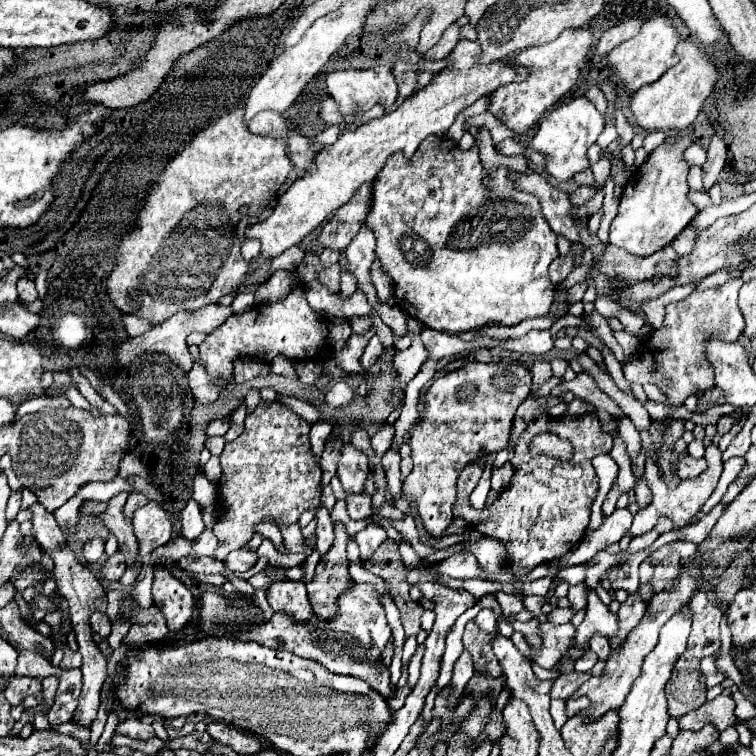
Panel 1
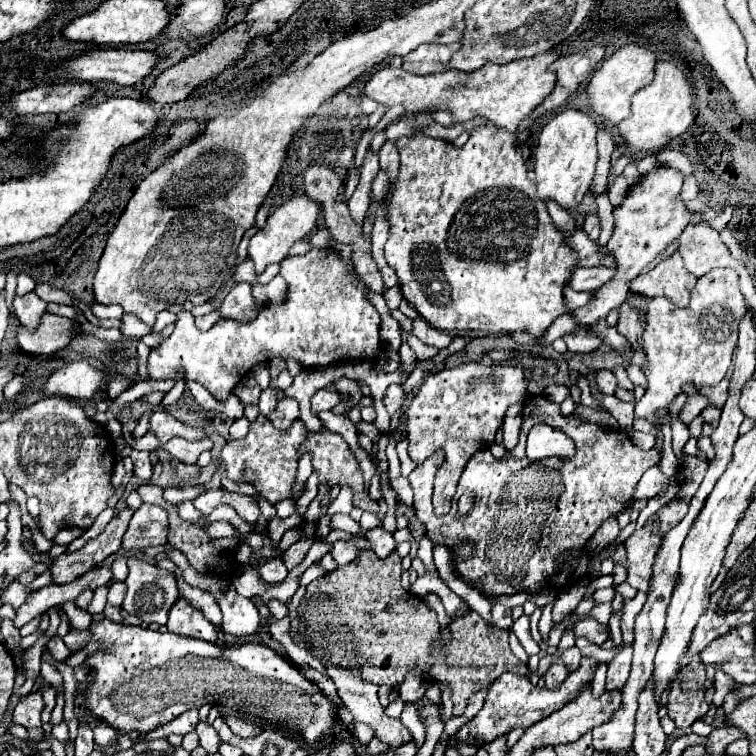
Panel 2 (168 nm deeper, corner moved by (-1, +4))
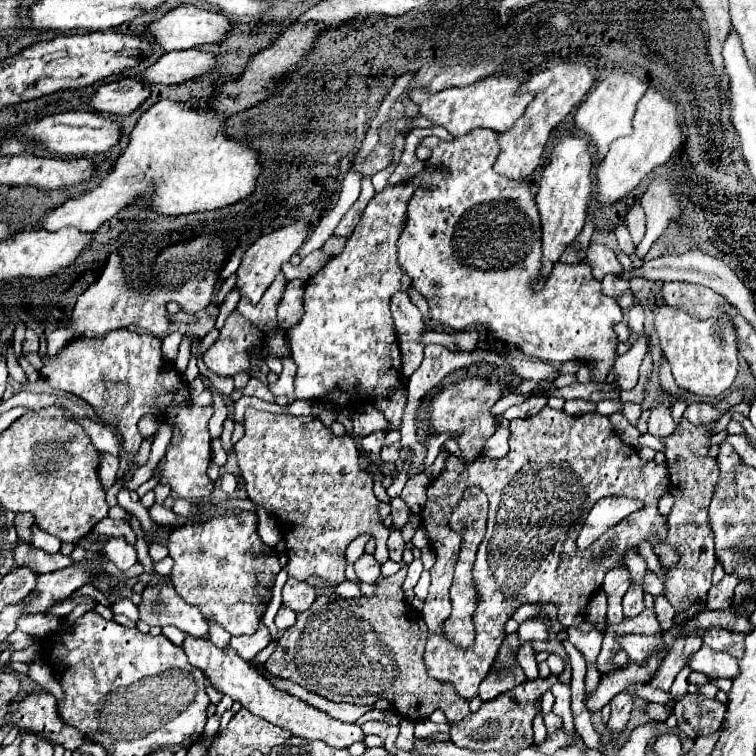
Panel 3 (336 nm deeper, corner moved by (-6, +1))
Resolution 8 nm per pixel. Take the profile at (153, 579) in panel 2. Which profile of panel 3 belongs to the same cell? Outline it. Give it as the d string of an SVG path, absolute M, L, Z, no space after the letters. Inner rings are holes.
M172 585L144 589L138 611L140 619L148 625L174 625L188 635L208 637L208 623L198 607L190 607L186 601L182 601Z

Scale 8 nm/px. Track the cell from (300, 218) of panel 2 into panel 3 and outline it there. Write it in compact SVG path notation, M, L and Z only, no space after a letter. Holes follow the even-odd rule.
M296 221L288 227L282 227L270 235L262 235L244 255L240 261L240 267L236 271L236 287L242 297L250 299L254 305L260 301L264 291L270 287L274 277L280 273L280 267L290 261L290 257L300 249L304 239L308 237L308 227L302 221Z

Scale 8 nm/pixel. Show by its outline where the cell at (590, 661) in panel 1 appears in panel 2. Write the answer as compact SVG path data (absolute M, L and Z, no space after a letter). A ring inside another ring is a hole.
M573 646L573 648L569 648L569 650L565 650L565 652L563 652L561 660L567 664L569 672L573 672L573 670L577 670L577 664L581 662L581 652Z

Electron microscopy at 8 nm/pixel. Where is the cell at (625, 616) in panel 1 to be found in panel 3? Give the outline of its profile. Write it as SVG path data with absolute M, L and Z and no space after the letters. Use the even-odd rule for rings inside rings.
M626 691L618 693L618 695L610 701L610 707L612 707L612 715L610 715L610 721L608 721L606 729L608 729L610 739L618 739L620 733L626 729L626 723L628 723L628 719L630 719L632 695L626 693Z

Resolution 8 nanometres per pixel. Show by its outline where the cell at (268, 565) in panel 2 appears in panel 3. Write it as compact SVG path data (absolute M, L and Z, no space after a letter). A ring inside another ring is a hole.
M294 579L286 581L286 585L282 589L282 597L284 597L284 605L296 613L306 611L312 605L312 601L316 599L314 589L308 583L298 583Z

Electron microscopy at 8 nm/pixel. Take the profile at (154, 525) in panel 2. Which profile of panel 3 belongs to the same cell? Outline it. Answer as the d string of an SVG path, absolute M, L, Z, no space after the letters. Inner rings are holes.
M112 537L110 543L102 547L102 551L106 551L106 555L110 555L110 561L122 571L130 569L136 563L136 549L122 537Z

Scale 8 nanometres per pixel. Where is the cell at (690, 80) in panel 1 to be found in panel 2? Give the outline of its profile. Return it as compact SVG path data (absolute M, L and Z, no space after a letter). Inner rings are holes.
M659 62L655 66L655 78L631 98L631 116L623 120L617 130L631 150L653 150L665 146L669 140L683 134L695 120L693 114L695 86L691 78L683 74L673 62Z

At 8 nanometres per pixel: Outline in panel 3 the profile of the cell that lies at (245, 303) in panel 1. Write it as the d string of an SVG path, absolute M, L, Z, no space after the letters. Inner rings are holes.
M318 249L318 251L310 253L298 267L286 263L286 265L282 267L282 273L284 273L288 279L302 279L302 281L306 281L306 279L310 279L310 275L316 275L316 273L324 267L324 263L330 261L330 259L332 259L330 255L326 255L322 249Z

